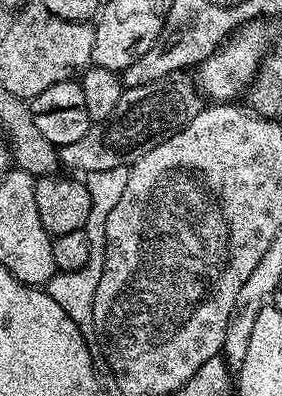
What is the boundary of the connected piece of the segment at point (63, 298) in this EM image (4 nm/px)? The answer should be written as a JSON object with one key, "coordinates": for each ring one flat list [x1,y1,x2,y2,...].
{"coordinates":[[113,168,112,170,96,170,87,172,84,183,88,190,88,198,92,198,92,210,88,210,88,222,84,231,88,234,90,249,88,262,80,266,78,272,58,272,44,285,44,295,52,298,56,306,72,322,76,322,79,333,87,342,97,341,98,335,94,329,94,303,96,302,96,286,100,286,100,278,104,274,104,258,106,257,106,223,108,214,112,214,112,206,124,195,126,185,126,168]]}

